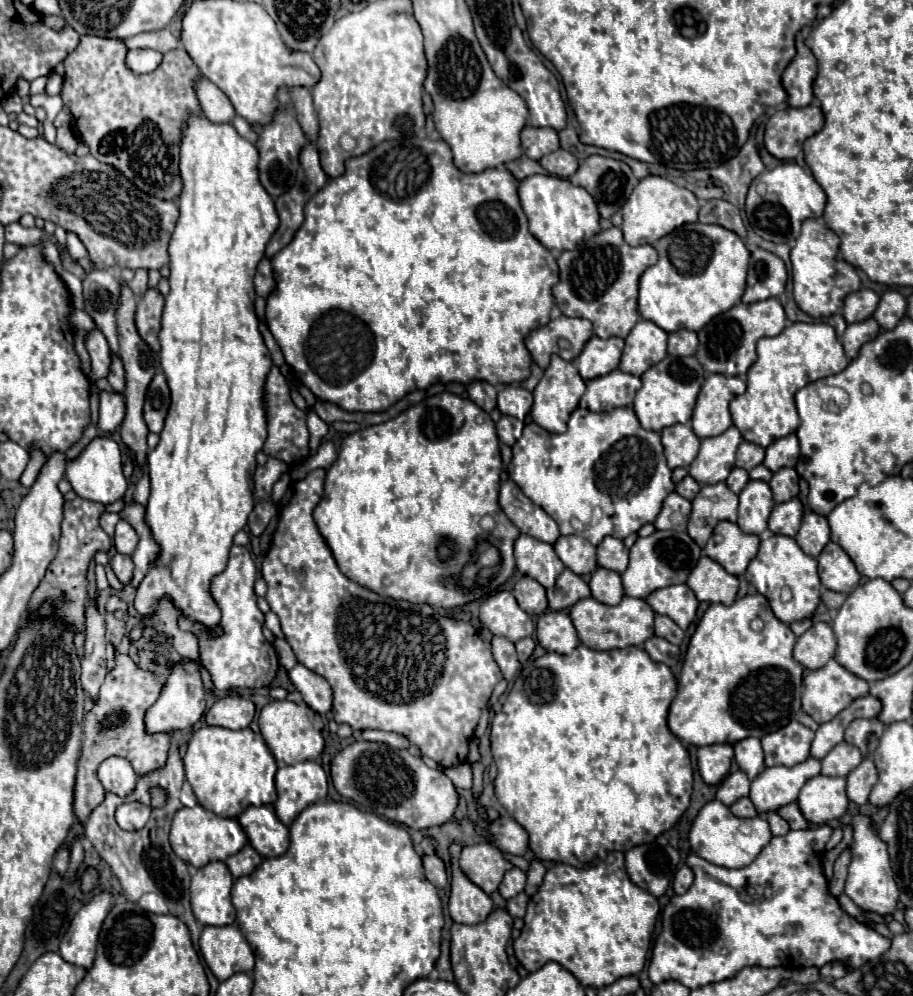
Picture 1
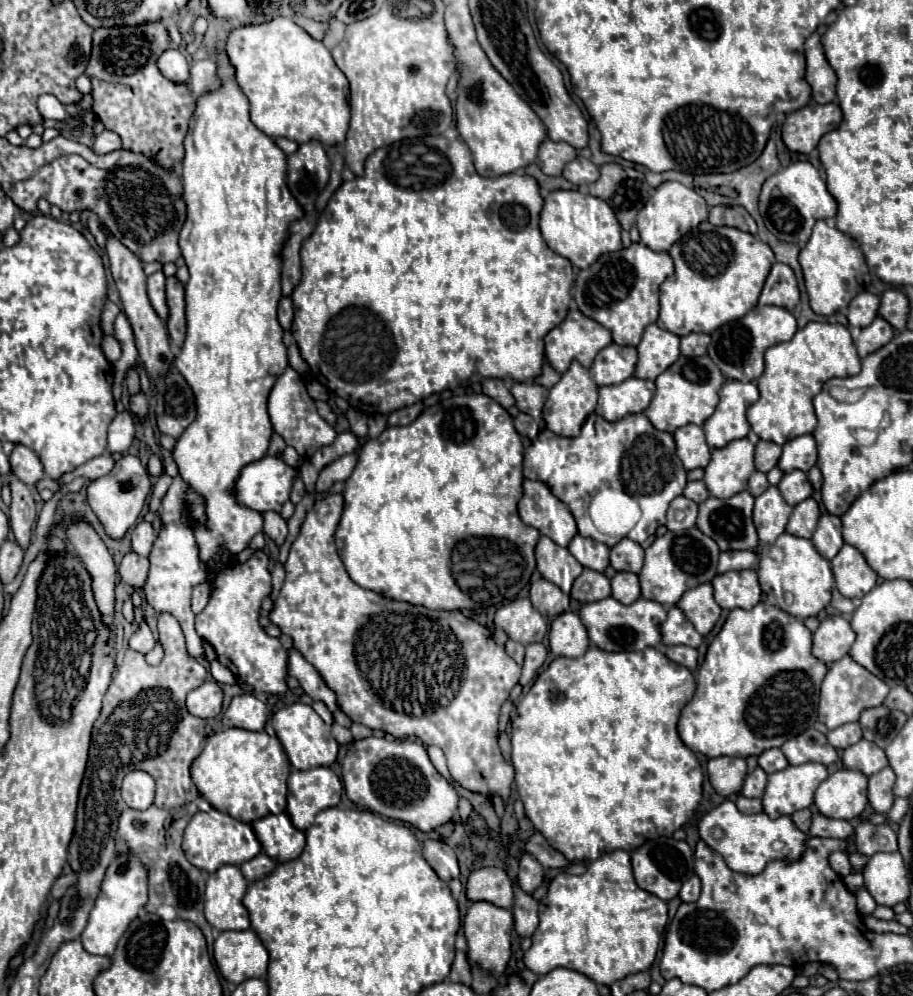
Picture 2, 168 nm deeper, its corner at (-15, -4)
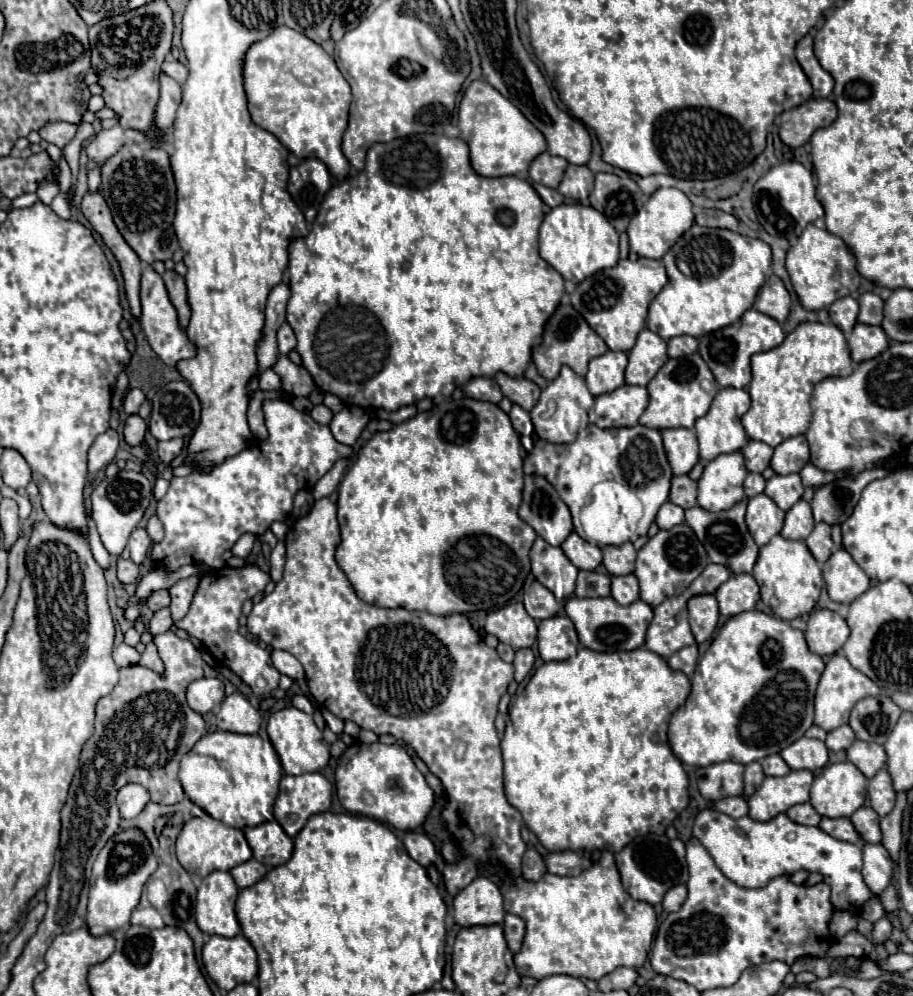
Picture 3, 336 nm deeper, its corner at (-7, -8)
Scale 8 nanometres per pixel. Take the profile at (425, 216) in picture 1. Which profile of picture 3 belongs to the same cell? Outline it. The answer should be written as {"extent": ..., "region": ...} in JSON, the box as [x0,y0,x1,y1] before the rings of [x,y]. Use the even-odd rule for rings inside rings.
{"extent":[287,134,565,412],"region":[[[415,134],[385,144],[373,144],[367,152],[361,182],[339,182],[327,194],[329,196],[323,200],[309,234],[301,238],[291,238],[287,248],[291,280],[287,322],[297,336],[297,352],[301,354],[303,366],[309,370],[321,392],[331,392],[339,396],[345,406],[361,406],[365,410],[383,408],[387,412],[393,412],[401,406],[415,404],[421,398],[435,398],[437,394],[441,394],[441,384],[447,382],[463,386],[475,376],[491,378],[497,372],[505,372],[513,378],[523,376],[531,360],[531,348],[541,340],[543,324],[547,322],[551,312],[555,312],[565,292],[561,274],[539,256],[537,232],[545,216],[545,204],[527,180],[521,180],[517,176],[479,176],[471,168],[469,146],[461,138],[447,138],[443,134]],[[415,182],[427,184],[415,188]]]}

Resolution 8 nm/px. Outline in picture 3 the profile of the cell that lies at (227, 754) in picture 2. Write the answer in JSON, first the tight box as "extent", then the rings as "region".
{"extent":[179,730,283,828],"region":[[[223,730],[203,736],[191,752],[183,756],[179,770],[179,782],[187,798],[231,828],[247,828],[273,820],[273,804],[281,776],[283,768],[268,739]]]}

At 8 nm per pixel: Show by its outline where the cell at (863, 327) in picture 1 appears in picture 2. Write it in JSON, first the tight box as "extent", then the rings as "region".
{"extent":[855,316,893,358],"region":[[[877,316],[867,328],[861,330],[855,346],[857,346],[857,352],[861,358],[865,358],[867,354],[879,350],[883,344],[887,344],[891,338],[893,338],[893,328],[887,320],[883,320],[881,316]]]}

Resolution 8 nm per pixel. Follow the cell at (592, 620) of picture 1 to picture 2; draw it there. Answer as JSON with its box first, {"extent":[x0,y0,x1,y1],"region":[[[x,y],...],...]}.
{"extent":[581,598,667,652],"region":[[[605,598],[599,602],[585,604],[581,608],[581,620],[589,632],[589,640],[607,652],[621,652],[621,650],[645,650],[655,648],[661,644],[661,624],[667,618],[667,610],[663,604],[653,600],[639,598],[637,602],[625,606],[615,598]]]}

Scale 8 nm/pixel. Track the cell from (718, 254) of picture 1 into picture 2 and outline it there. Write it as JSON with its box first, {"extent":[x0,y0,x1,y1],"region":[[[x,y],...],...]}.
{"extent":[657,222,775,336],"region":[[[709,222],[699,224],[689,236],[677,240],[671,250],[675,272],[659,288],[659,320],[657,326],[677,336],[691,332],[711,334],[715,328],[745,316],[757,306],[759,292],[775,262],[771,248],[755,236],[737,228],[715,228]]]}

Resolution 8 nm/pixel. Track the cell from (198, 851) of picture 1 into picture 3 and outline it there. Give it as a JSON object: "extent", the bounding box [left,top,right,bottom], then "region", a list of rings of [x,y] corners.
{"extent":[177,816,251,878],"region":[[[211,816],[191,818],[183,824],[177,838],[177,860],[189,874],[199,874],[203,878],[215,870],[231,870],[233,866],[251,860],[251,848],[241,830],[231,828]]]}

